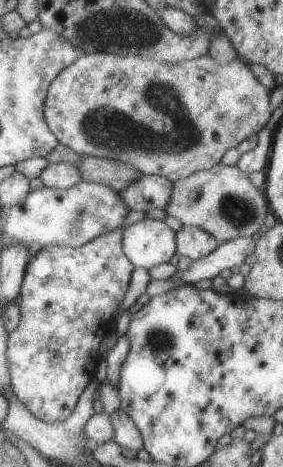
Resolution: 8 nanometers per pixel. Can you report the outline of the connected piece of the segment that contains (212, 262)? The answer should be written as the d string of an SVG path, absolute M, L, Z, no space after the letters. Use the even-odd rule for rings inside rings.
M256 237L235 238L217 244L211 253L193 260L193 263L183 269L175 271L175 277L181 281L193 285L198 281L212 279L223 269L231 269L234 265L241 266L247 255L251 255L255 249Z

